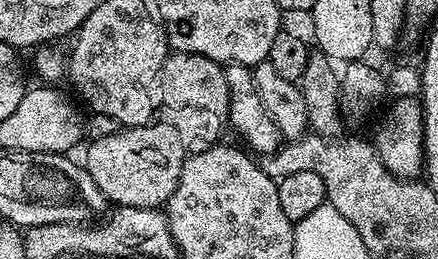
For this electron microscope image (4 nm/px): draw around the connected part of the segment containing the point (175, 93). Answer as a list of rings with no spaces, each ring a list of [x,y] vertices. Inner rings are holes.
[[[172,52],[158,75],[157,115],[160,122],[175,129],[186,149],[198,151],[214,146],[229,120],[229,94],[222,64],[201,54]]]

